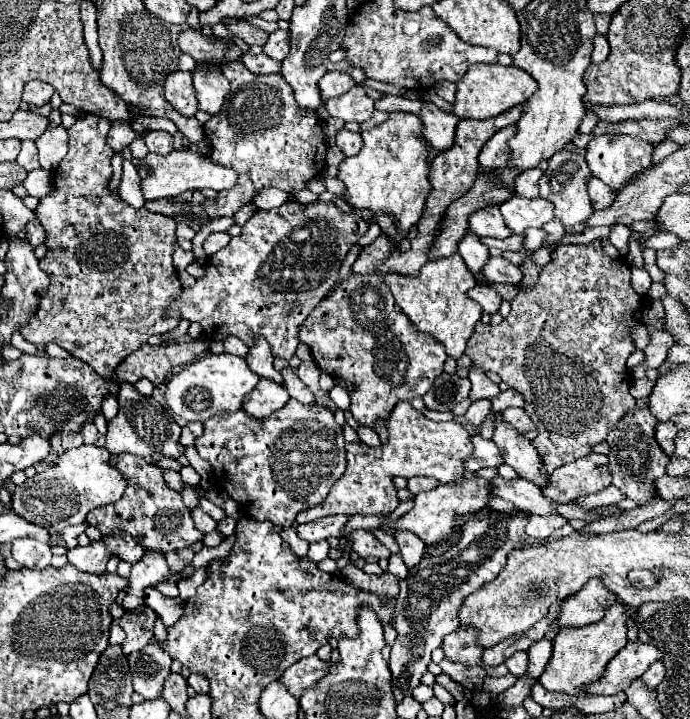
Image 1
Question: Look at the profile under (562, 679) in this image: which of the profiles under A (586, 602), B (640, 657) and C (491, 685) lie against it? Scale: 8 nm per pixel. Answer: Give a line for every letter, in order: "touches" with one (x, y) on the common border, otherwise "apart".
A: touches (590, 623)
B: touches (609, 661)
C: apart

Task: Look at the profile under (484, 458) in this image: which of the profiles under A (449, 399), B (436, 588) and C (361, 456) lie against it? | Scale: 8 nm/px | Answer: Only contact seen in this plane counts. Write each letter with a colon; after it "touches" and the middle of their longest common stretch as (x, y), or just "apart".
A: apart
B: apart
C: touches (470, 453)

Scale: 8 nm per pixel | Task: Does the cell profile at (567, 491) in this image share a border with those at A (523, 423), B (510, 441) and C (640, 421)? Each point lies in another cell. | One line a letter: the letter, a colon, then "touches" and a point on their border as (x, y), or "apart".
A: apart
B: touches (549, 484)
C: touches (608, 470)

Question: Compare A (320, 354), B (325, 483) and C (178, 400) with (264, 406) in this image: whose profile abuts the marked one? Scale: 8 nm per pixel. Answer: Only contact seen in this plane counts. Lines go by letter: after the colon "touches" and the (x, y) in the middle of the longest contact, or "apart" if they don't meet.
A: apart
B: touches (266, 417)
C: touches (248, 393)

